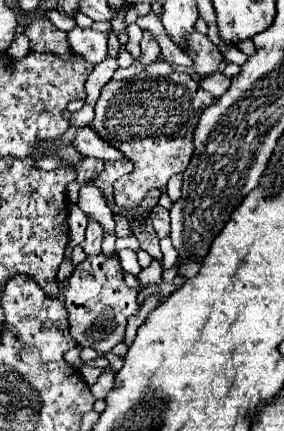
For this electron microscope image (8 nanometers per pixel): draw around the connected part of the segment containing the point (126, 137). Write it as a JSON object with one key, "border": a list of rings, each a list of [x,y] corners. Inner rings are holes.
{"border":[[[141,72],[137,76],[131,76],[127,80],[109,80],[101,96],[95,104],[95,120],[91,122],[93,130],[111,146],[115,146],[123,156],[127,156],[133,162],[133,172],[121,176],[113,184],[113,200],[121,208],[135,208],[141,204],[141,200],[147,196],[153,188],[165,188],[169,178],[173,174],[183,172],[189,166],[189,160],[193,156],[193,132],[199,122],[199,116],[203,108],[213,104],[217,98],[209,92],[205,92],[191,74],[185,72],[173,72],[167,76],[151,76],[147,72]]]}

